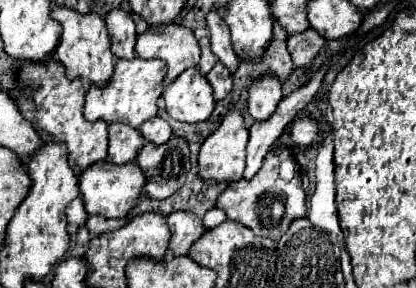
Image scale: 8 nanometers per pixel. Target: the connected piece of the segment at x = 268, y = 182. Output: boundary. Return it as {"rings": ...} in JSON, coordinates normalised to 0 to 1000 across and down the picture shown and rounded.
{"rings":[[[649,521],[615,611],[606,625],[582,618],[553,632],[548,653],[524,681],[519,715],[543,736],[548,764],[587,778],[620,819],[668,833],[688,813],[707,757],[726,757],[736,743],[736,667],[726,653],[721,576],[697,528]]]}

